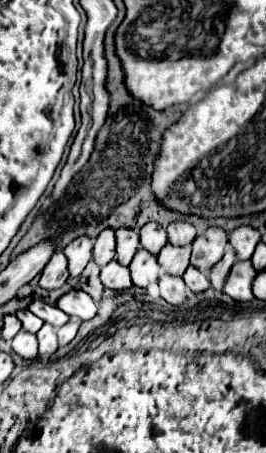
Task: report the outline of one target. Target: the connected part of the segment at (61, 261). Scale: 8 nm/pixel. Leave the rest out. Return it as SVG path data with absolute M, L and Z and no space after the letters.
M57 252L57 254L49 260L45 272L41 274L39 286L45 288L45 290L57 290L57 288L61 288L61 286L67 282L67 278L69 278L67 256L65 256L63 252Z

